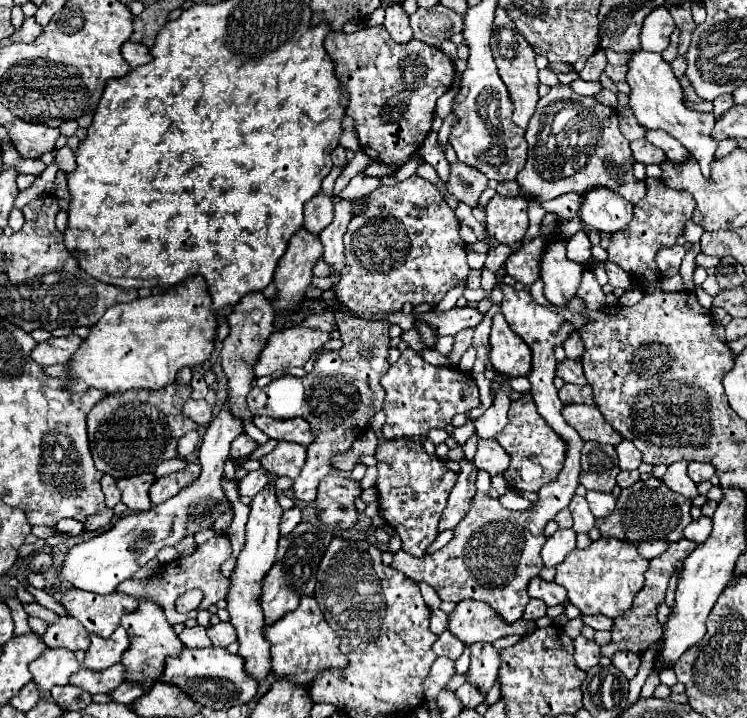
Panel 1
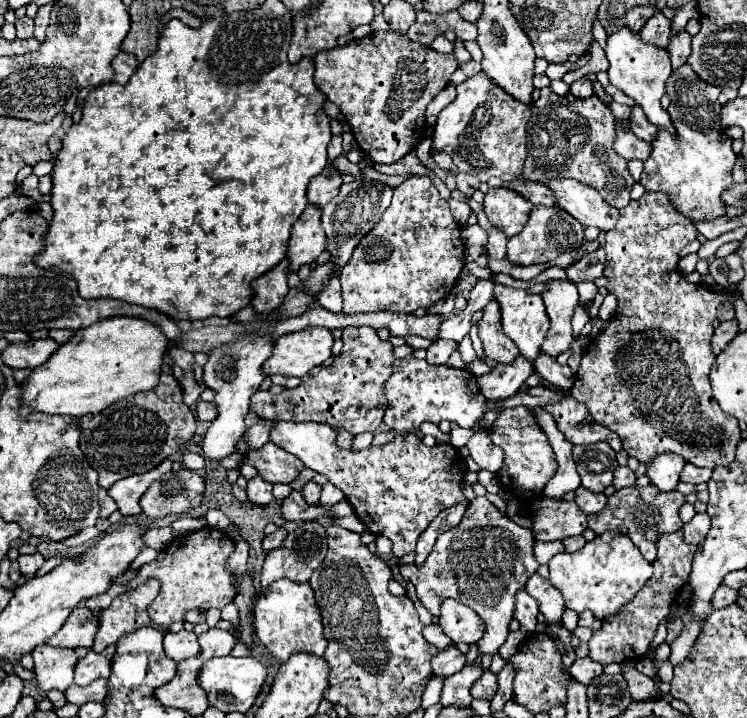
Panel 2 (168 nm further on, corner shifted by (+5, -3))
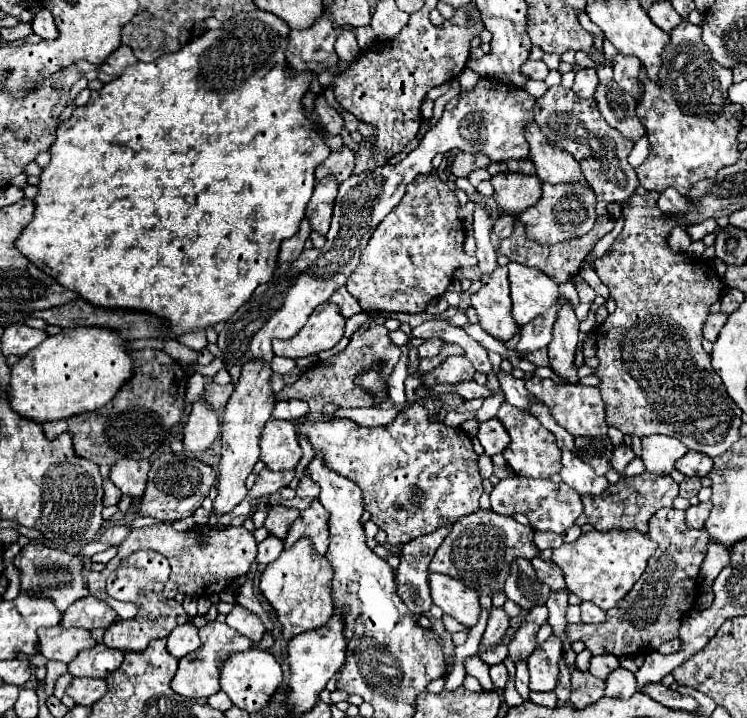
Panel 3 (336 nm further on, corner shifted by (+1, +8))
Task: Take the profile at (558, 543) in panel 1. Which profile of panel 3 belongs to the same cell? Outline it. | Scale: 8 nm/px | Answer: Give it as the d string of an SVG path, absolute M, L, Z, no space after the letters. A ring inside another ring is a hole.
M535 531L533 541L535 541L535 545L537 545L539 551L543 551L543 549L555 549L555 547L563 545L561 535L551 533L551 531Z

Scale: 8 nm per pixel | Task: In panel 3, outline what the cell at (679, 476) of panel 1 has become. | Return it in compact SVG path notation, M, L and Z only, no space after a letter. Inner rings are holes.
M667 435L643 437L641 443L643 443L641 459L647 471L655 475L669 475L675 461L687 453L687 447L679 439Z

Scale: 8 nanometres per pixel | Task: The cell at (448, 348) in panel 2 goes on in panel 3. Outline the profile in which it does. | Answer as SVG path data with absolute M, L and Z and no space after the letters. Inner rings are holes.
M425 339L419 347L417 347L417 353L419 353L419 359L425 359L425 357L435 357L441 349L443 341L441 339Z

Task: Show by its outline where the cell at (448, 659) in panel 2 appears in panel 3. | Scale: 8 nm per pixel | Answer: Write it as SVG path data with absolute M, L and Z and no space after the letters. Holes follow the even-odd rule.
M479 657L467 659L465 669L467 669L469 675L473 675L473 677L481 683L481 687L483 687L485 691L497 691L495 685L493 685L493 681L491 681L491 677L489 677L489 667L487 667Z

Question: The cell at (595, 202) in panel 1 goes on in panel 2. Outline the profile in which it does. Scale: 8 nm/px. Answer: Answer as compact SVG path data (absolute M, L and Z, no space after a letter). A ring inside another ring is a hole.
M569 178L549 180L547 186L555 192L557 204L583 226L597 226L603 232L615 228L619 220L619 210L611 208L599 196L599 192L595 192L595 188L583 186L577 180Z

